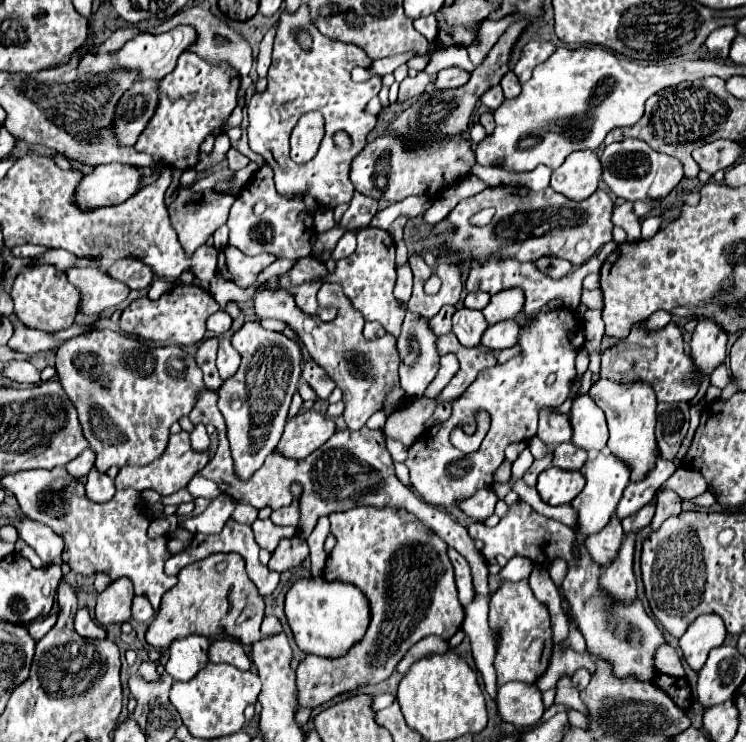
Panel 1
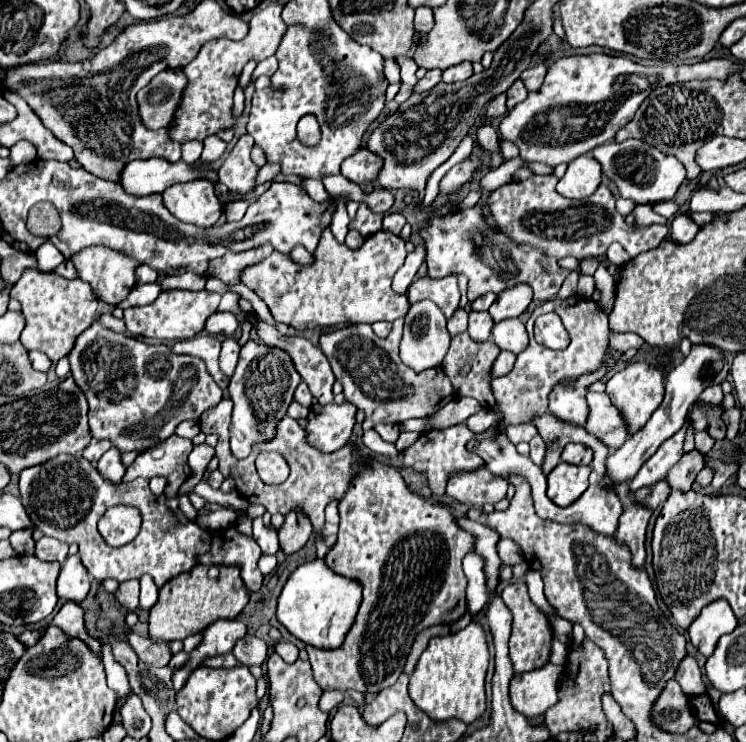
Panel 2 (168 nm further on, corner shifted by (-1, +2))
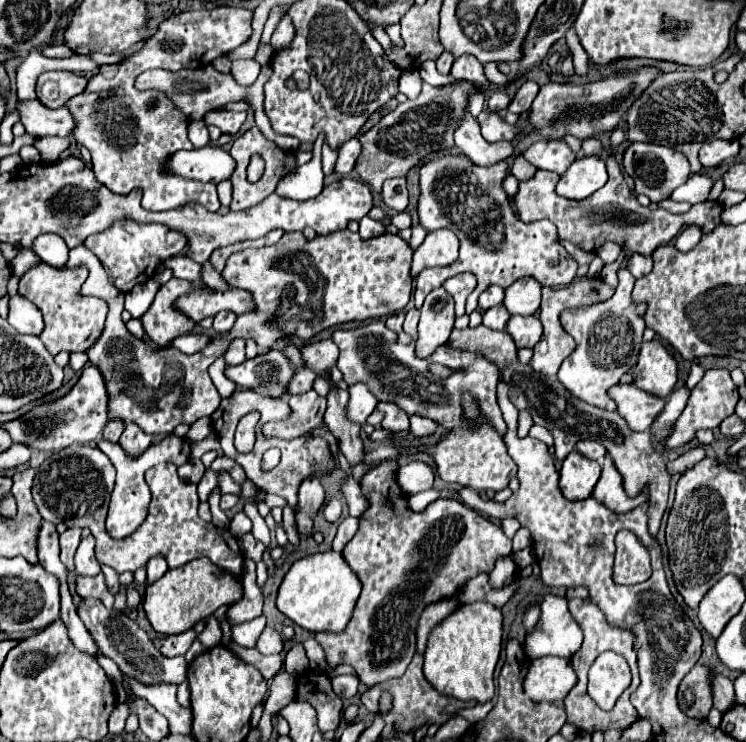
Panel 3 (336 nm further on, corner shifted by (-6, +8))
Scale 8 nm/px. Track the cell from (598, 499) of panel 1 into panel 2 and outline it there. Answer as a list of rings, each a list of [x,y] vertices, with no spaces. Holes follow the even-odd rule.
[[[695,345],[691,349],[689,357],[681,365],[677,365],[673,371],[669,371],[669,375],[665,379],[665,399],[663,399],[661,407],[657,407],[657,411],[651,415],[645,429],[639,429],[637,433],[633,433],[625,441],[623,447],[619,447],[615,453],[611,453],[607,457],[607,475],[601,479],[601,483],[605,487],[613,487],[613,481],[621,483],[621,481],[633,479],[637,475],[637,471],[641,469],[641,465],[659,449],[659,445],[663,441],[667,441],[669,437],[673,437],[683,427],[683,423],[687,419],[687,411],[697,401],[701,391],[707,385],[723,383],[727,373],[729,373],[729,365],[719,349],[715,349],[711,345]]]

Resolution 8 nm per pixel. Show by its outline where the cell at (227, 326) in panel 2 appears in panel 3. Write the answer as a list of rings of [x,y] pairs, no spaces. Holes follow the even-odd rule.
[[[222,311],[222,313],[218,313],[214,317],[214,325],[212,327],[214,327],[216,333],[228,333],[234,327],[234,323],[236,323],[236,315],[232,311]]]

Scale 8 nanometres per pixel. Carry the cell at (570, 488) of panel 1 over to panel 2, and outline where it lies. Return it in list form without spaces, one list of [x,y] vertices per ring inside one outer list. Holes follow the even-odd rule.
[[[559,463],[549,475],[547,475],[547,497],[557,503],[559,507],[567,507],[573,501],[577,501],[585,489],[589,487],[589,473],[591,467],[581,465],[567,465]]]

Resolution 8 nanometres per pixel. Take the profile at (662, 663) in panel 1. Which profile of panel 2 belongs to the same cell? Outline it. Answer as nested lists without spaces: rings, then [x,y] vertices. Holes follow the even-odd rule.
[[[685,657],[681,661],[675,679],[681,683],[681,687],[683,687],[683,691],[687,695],[705,695],[707,693],[707,685],[703,683],[699,665],[697,665],[697,661],[693,657]]]

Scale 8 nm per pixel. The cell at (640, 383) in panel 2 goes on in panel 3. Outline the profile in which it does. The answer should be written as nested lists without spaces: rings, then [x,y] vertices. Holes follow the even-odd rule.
[[[650,341],[642,345],[638,363],[632,367],[632,375],[634,387],[654,397],[666,399],[676,387],[678,365],[660,341]]]

